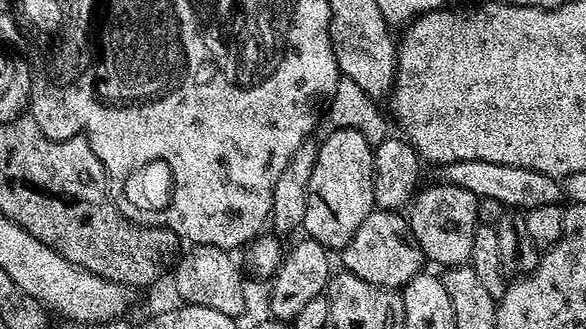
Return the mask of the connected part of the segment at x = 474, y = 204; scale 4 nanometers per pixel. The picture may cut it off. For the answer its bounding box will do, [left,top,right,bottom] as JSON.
[409,183,480,267]

